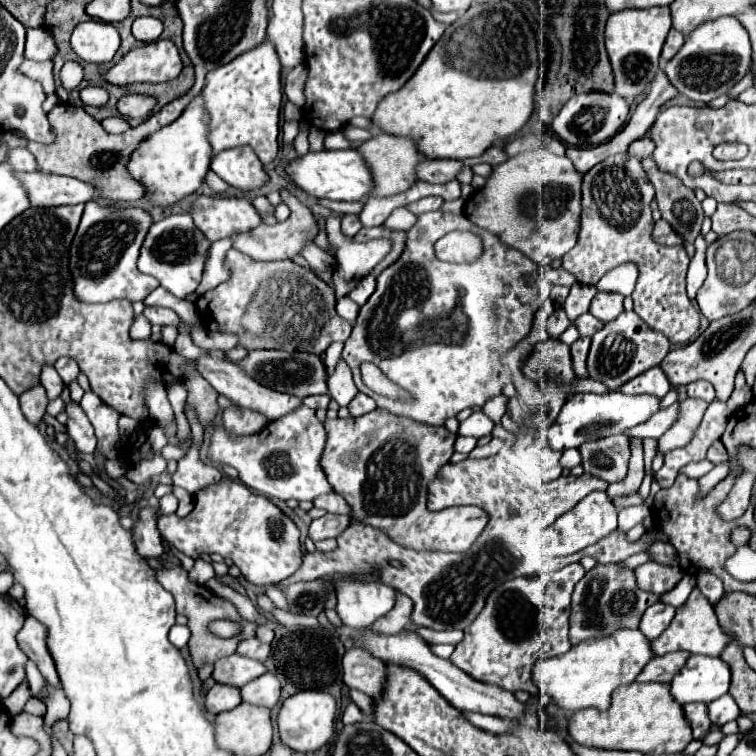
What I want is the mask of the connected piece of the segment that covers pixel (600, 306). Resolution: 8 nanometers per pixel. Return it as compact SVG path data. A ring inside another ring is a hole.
M597 292L591 300L589 312L601 322L611 322L623 312L623 296L613 292Z

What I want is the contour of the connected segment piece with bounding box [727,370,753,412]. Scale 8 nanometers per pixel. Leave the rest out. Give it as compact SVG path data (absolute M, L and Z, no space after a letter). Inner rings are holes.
M739 370L737 376L735 376L735 390L733 390L731 398L727 400L727 408L729 408L731 412L735 412L735 410L743 408L745 404L749 404L749 400L753 400L753 392L751 392L751 388L745 384L743 370Z

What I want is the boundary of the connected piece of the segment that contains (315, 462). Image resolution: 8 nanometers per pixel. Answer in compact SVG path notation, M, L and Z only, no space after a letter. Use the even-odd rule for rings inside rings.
M299 406L291 414L285 414L281 420L267 424L261 432L251 436L233 436L223 424L215 424L209 460L215 466L233 466L239 472L239 480L267 498L279 500L313 500L321 494L331 492L331 484L325 478L325 472L319 464L321 452L325 448L325 428L317 420L315 410ZM283 420L283 424L279 424Z

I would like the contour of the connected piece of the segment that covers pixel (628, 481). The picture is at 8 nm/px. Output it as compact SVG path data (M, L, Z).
M633 440L633 454L629 460L629 472L627 478L623 478L623 482L615 482L609 486L607 494L609 496L625 496L625 494L633 494L639 490L641 482L643 482L645 470L643 470L643 448L641 448L641 440Z

